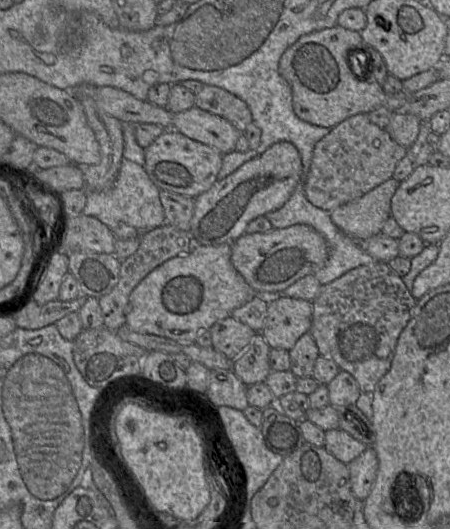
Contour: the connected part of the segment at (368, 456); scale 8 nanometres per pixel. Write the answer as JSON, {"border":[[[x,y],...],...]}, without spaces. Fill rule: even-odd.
{"border":[[[367,446],[360,456],[347,464],[347,468],[353,495],[365,501],[371,493],[378,470],[378,458],[373,447]]]}

